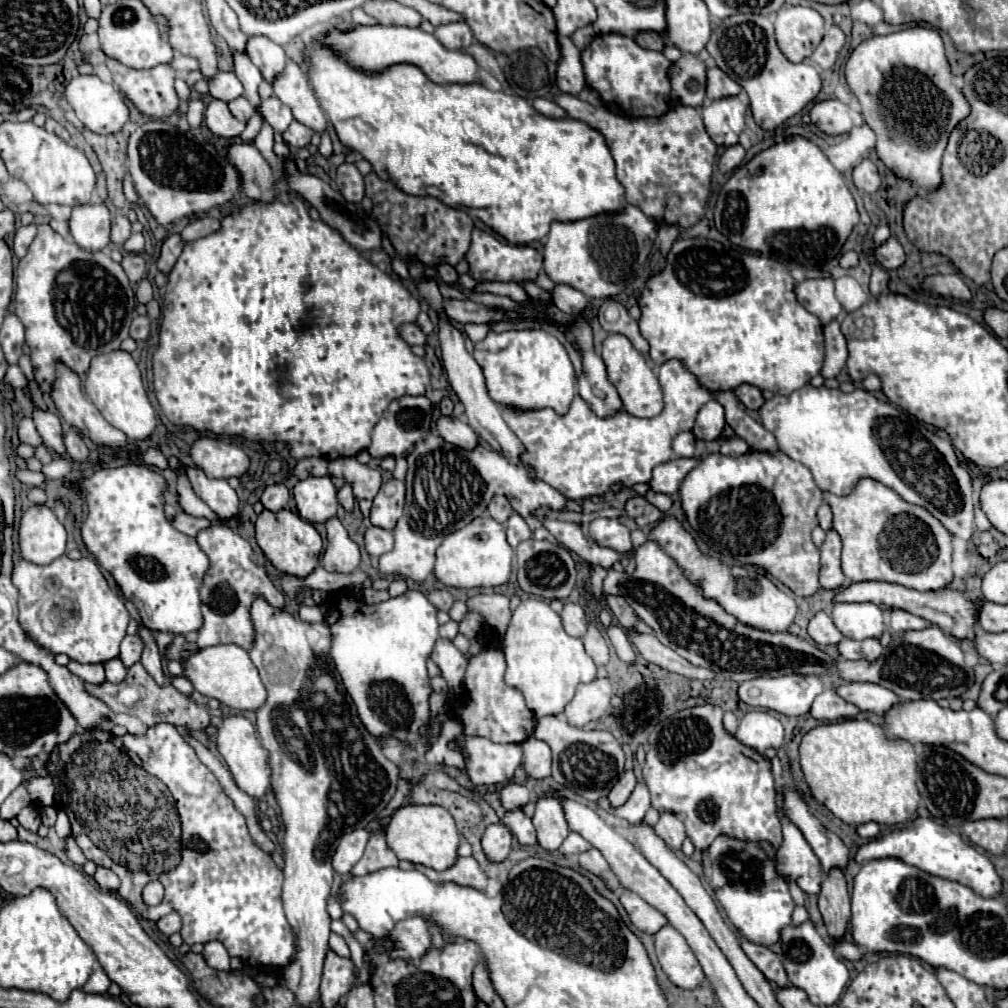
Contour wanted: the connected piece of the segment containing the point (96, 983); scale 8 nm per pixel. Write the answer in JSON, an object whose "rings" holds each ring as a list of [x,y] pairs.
{"rings":[[[95,968],[95,972],[93,972],[93,974],[89,976],[89,980],[85,982],[83,990],[85,990],[85,992],[91,992],[91,994],[105,994],[107,988],[109,988],[109,984],[111,984],[111,980],[109,980],[109,976],[105,974],[105,970],[103,970],[103,968]]]}

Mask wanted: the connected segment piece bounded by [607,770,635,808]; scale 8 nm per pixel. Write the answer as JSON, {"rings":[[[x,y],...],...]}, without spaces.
{"rings":[[[629,770],[629,772],[625,772],[623,778],[611,788],[611,792],[609,792],[609,796],[607,796],[609,802],[611,802],[611,806],[615,806],[615,808],[623,806],[623,804],[627,802],[627,798],[631,796],[633,788],[635,788],[635,776],[633,776],[633,770]]]}

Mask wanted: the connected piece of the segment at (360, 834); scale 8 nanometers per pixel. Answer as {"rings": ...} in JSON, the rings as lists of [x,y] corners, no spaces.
{"rings":[[[351,830],[347,832],[337,850],[335,850],[335,856],[333,856],[333,868],[335,872],[339,874],[347,874],[351,872],[351,868],[361,860],[363,856],[363,850],[367,846],[367,840],[369,840],[369,832],[367,830]]]}

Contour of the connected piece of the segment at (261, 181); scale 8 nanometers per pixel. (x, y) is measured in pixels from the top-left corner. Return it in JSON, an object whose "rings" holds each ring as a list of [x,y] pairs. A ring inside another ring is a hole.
{"rings":[[[229,144],[227,158],[229,164],[239,172],[241,190],[249,198],[265,202],[273,200],[273,184],[277,176],[253,144]]]}

